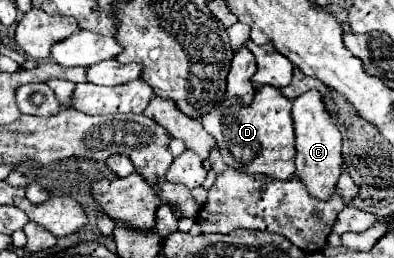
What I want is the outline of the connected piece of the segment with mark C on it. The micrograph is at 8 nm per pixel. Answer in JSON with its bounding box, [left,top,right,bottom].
[292,90,342,200]

